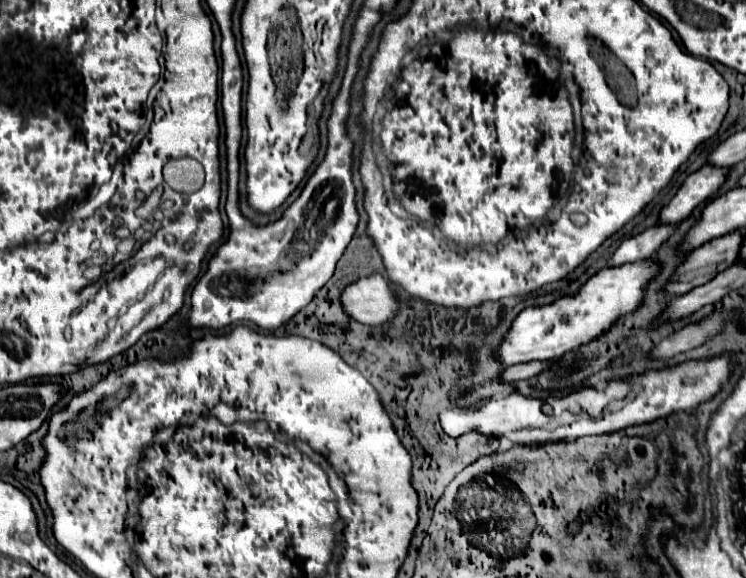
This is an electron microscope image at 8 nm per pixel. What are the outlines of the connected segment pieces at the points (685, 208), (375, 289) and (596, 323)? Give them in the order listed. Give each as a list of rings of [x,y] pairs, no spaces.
[[[705,165],[699,171],[691,173],[683,185],[679,187],[677,195],[661,209],[659,213],[659,225],[675,225],[689,217],[689,213],[703,203],[709,195],[713,195],[727,177],[725,167],[711,167]]]
[[[371,273],[347,285],[341,293],[341,305],[351,319],[367,327],[387,325],[399,311],[397,295],[381,273]]]
[[[651,259],[613,269],[601,269],[599,273],[589,277],[587,283],[575,295],[561,297],[551,305],[523,309],[513,319],[509,331],[503,337],[503,343],[497,347],[493,357],[501,363],[501,367],[529,361],[547,361],[557,359],[563,353],[593,341],[597,335],[609,329],[617,321],[617,317],[631,313],[639,307],[645,283],[653,275],[657,275],[657,271],[659,265]]]

